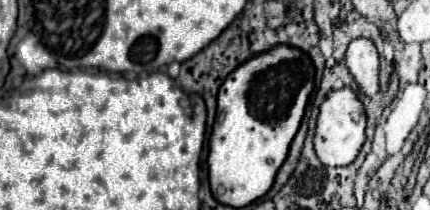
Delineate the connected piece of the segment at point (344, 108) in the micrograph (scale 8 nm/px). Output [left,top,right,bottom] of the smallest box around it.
[314,87,366,167]

